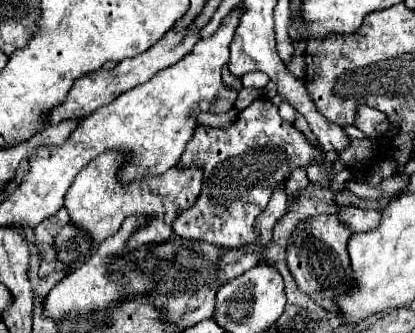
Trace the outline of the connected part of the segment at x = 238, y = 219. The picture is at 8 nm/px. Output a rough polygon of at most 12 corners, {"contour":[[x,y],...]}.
{"contour":[[258,98],[198,126],[178,166],[200,166],[174,234],[256,240],[254,220],[310,142]]}

